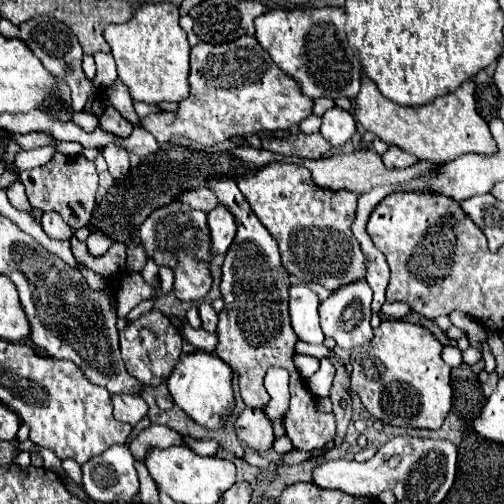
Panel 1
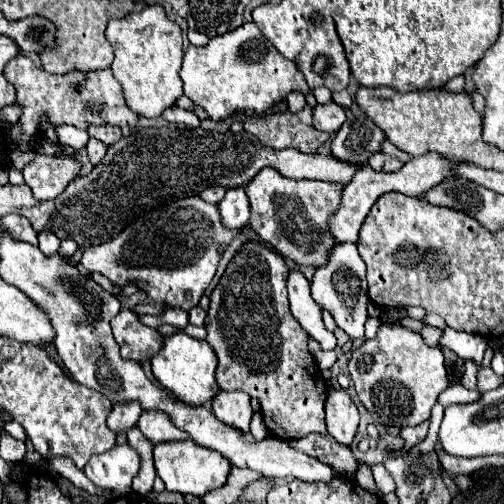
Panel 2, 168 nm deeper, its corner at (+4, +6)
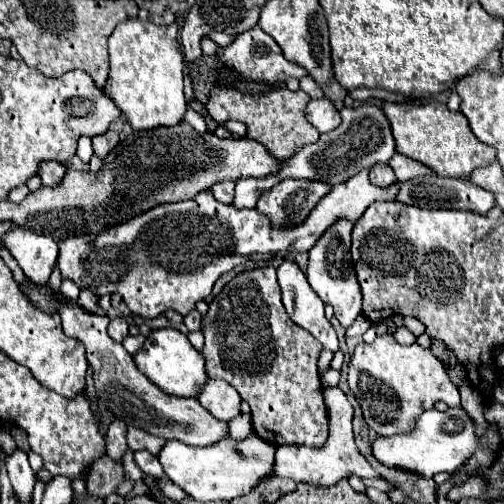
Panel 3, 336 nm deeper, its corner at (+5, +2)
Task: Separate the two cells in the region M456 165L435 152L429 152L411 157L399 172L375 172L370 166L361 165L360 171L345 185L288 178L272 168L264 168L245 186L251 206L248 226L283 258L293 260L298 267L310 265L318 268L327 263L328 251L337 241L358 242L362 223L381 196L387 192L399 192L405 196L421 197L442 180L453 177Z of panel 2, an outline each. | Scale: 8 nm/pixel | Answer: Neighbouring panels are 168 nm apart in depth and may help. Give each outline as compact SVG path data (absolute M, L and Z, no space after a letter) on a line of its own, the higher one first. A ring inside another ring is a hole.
M429 152L424 156L411 157L407 164L403 164L399 172L385 173L375 172L370 166L361 165L360 171L343 185L342 197L339 209L328 218L328 228L332 236L338 242L357 243L362 223L374 203L387 192L399 192L405 196L421 197L423 194L440 184L442 180L453 177L453 169L457 163L445 160L435 152Z
M264 168L245 186L251 206L249 228L262 240L271 244L283 258L293 260L298 267L310 265L318 268L327 263L328 251L337 240L328 228L328 218L339 209L343 185L333 182L310 179L293 179L281 176L272 168Z

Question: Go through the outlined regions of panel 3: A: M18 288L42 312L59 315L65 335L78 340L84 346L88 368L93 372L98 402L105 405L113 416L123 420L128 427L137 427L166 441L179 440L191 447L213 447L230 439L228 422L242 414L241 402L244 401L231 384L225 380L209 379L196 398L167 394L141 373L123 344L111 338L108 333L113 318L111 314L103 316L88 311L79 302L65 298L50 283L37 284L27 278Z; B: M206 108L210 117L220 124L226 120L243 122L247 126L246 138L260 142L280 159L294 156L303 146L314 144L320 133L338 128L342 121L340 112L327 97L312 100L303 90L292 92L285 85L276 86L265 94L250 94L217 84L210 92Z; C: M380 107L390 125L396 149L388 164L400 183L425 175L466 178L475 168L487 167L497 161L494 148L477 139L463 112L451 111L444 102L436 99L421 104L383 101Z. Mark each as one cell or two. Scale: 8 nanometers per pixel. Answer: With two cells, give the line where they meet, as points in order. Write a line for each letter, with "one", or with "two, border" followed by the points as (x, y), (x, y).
A: two, border (197, 397), (196, 399), (216, 419), (227, 423)
B: two, border (311, 99), (306, 105), (305, 117), (320, 132)
C: two, border (396, 151), (415, 159), (422, 165), (426, 165), (436, 174)

